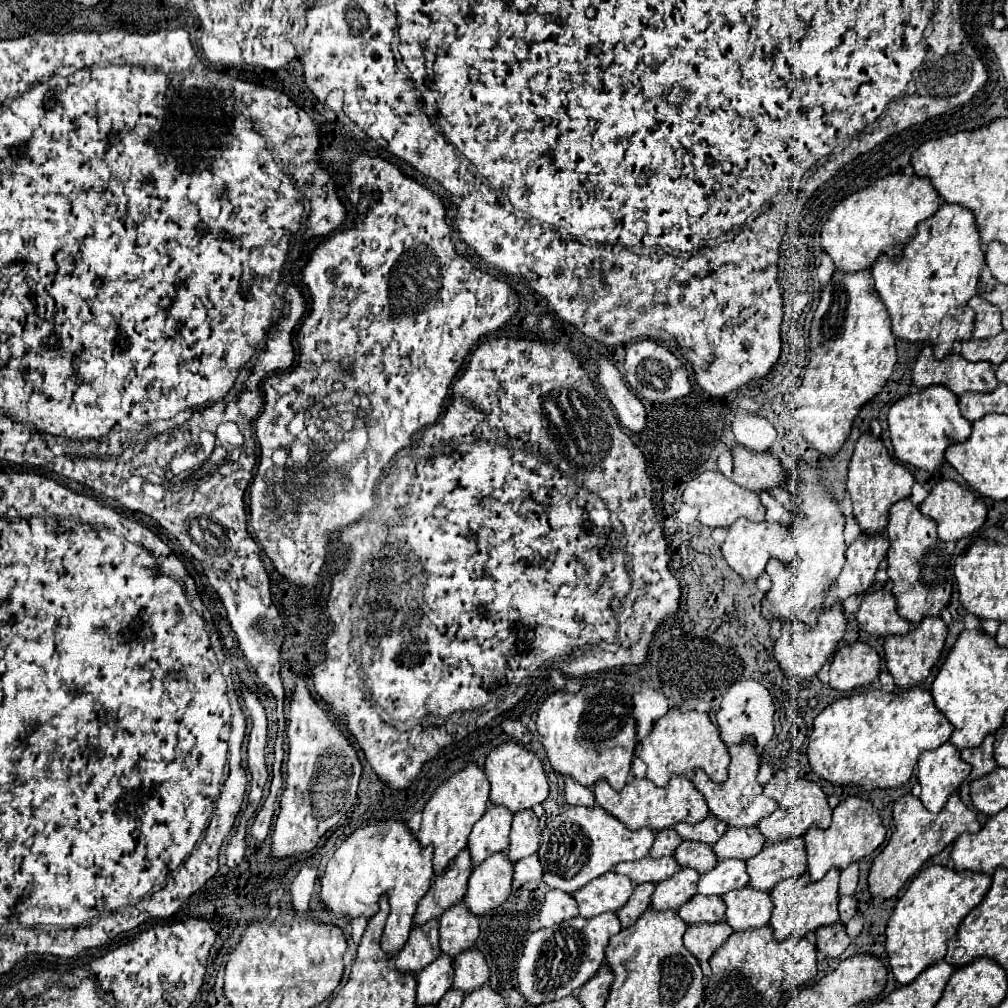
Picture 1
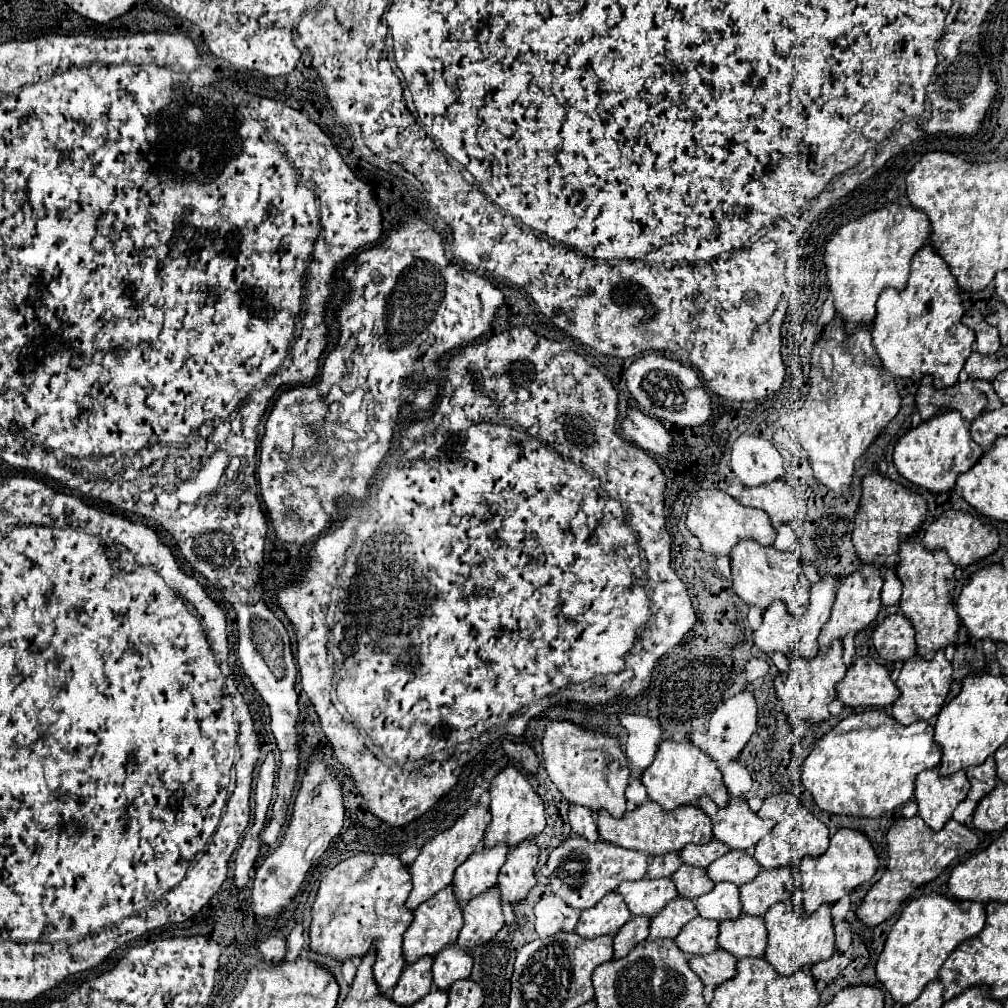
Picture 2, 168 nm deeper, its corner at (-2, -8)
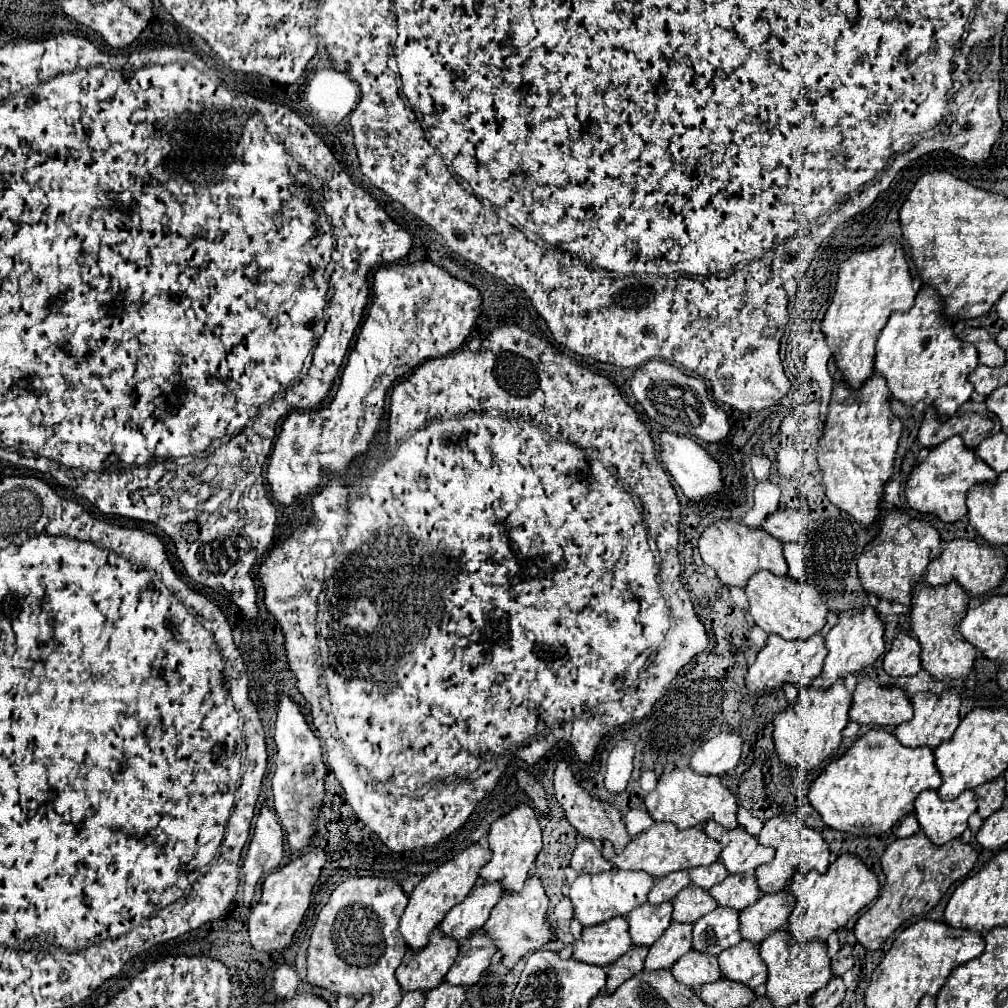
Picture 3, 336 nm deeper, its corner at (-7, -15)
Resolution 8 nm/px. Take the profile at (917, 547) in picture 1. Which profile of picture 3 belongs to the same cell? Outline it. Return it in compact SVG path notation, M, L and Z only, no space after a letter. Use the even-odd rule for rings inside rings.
M923 580L915 584L913 606L911 606L911 630L913 636L921 644L921 666L935 680L957 680L967 678L973 672L973 664L977 658L977 648L967 644L963 636L959 636L959 622L963 620L969 606L969 596L955 584L929 588Z

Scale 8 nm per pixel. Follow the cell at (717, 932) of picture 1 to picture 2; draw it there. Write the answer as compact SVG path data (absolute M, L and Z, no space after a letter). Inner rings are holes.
M720 947L708 955L692 955L688 965L704 985L712 987L718 987L722 981L728 981L736 973L736 957Z

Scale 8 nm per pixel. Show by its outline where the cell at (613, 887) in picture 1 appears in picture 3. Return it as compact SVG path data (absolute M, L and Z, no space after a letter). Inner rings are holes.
M625 918L607 920L607 924L599 924L595 928L583 928L581 940L573 944L573 960L607 966L621 958L631 948L631 938L627 936Z

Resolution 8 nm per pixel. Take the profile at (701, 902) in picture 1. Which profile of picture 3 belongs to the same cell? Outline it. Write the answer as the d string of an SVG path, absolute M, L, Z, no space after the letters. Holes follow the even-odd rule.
M689 952L687 956L681 956L675 962L675 966L671 968L671 974L679 984L683 984L691 990L701 988L703 984L717 982L721 978L717 958L703 956L699 952Z

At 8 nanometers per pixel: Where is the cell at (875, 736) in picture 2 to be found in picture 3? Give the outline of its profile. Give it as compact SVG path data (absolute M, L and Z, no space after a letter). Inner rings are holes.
M869 730L863 738L859 738L845 756L833 760L823 774L811 784L809 802L821 814L823 822L839 832L855 834L855 836L877 836L891 830L897 822L901 822L907 814L913 812L913 802L923 790L937 790L941 784L939 772L933 762L931 748L907 748L901 746L893 734L885 730Z

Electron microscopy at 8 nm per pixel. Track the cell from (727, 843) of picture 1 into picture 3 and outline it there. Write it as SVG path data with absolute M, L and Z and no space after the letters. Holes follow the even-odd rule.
M727 876L727 880L711 888L709 894L719 906L739 912L753 906L761 898L759 888L755 888L755 876Z

